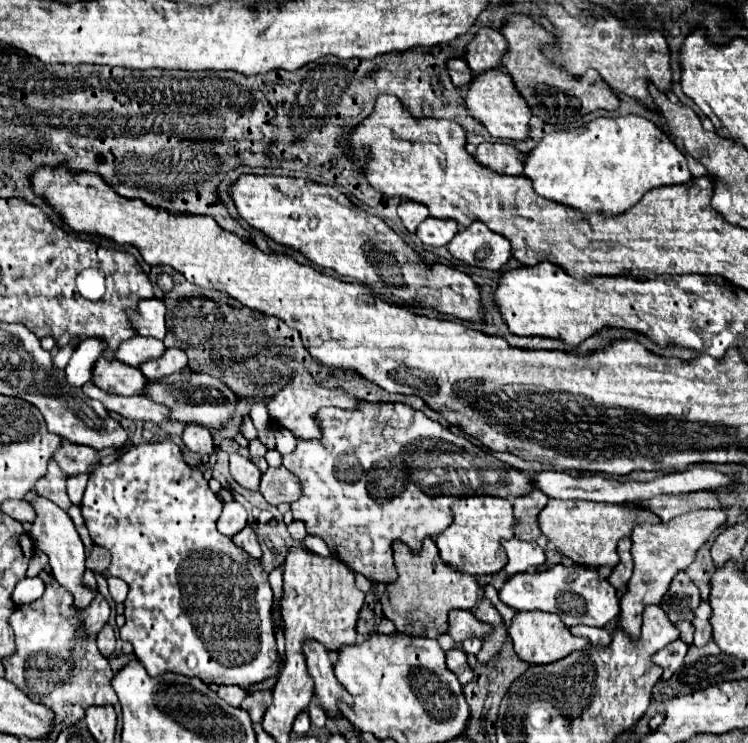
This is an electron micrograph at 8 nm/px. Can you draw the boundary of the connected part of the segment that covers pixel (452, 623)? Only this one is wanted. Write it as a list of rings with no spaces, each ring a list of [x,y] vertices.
[[[453,610],[453,612],[449,612],[449,628],[447,628],[447,634],[457,644],[461,644],[463,640],[473,638],[473,636],[481,638],[481,634],[489,634],[489,632],[491,632],[491,626],[479,622],[473,616],[473,612],[469,612],[469,610]]]

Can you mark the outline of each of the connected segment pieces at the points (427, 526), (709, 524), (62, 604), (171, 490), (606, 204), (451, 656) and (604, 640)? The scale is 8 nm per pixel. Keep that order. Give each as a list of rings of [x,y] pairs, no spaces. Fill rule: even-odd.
[[[359,402],[359,408],[355,410],[341,410],[331,406],[321,408],[317,412],[317,420],[321,422],[323,438],[309,442],[299,440],[297,450],[283,456],[283,466],[301,482],[301,498],[291,502],[293,520],[301,520],[307,526],[309,534],[317,534],[327,542],[333,556],[341,558],[355,572],[375,582],[387,584],[397,578],[391,542],[403,540],[411,550],[417,552],[427,536],[441,534],[441,530],[452,523],[451,506],[455,498],[471,494],[493,494],[507,498],[509,494],[521,496],[535,488],[529,484],[527,474],[509,468],[483,450],[479,452],[479,458],[483,458],[483,468],[475,468],[477,448],[473,444],[451,434],[449,430],[443,430],[443,426],[429,420],[423,412],[417,412],[405,404]],[[493,468],[497,468],[497,476],[489,480],[489,474],[495,474],[491,472]]]
[[[695,510],[681,514],[673,518],[671,522],[661,524],[637,524],[631,540],[633,540],[633,560],[635,570],[629,580],[627,592],[621,598],[621,614],[617,620],[617,626],[629,632],[631,636],[639,636],[641,630],[641,614],[647,604],[659,604],[665,596],[665,590],[669,590],[669,584],[677,572],[687,570],[687,566],[695,560],[697,550],[711,538],[711,534],[721,528],[727,522],[725,510]]]
[[[51,580],[45,584],[45,594],[29,604],[17,606],[13,610],[13,616],[9,618],[9,624],[15,632],[15,652],[13,656],[7,656],[3,660],[5,666],[5,678],[9,682],[13,682],[17,688],[21,688],[31,700],[45,704],[47,708],[51,708],[57,718],[55,718],[55,726],[65,726],[65,724],[75,724],[79,720],[85,718],[87,708],[91,706],[105,706],[105,704],[117,704],[117,694],[111,688],[111,666],[109,660],[103,658],[97,650],[95,638],[97,632],[107,624],[109,620],[109,604],[107,600],[97,592],[97,596],[91,600],[89,606],[85,606],[83,610],[75,608],[73,604],[73,594],[67,592],[65,588],[61,588],[61,584],[57,584],[57,580]],[[77,628],[81,628],[87,638],[85,640],[75,640],[75,632]]]
[[[161,440],[161,442],[143,442],[133,448],[129,448],[125,454],[121,454],[113,464],[99,464],[95,472],[89,476],[83,502],[81,502],[81,514],[85,520],[85,526],[91,534],[91,540],[95,546],[107,548],[111,552],[111,562],[103,570],[103,578],[121,578],[129,586],[129,594],[125,600],[125,626],[119,630],[121,640],[127,640],[133,644],[133,652],[137,660],[145,666],[149,676],[159,676],[165,672],[179,672],[181,676],[189,678],[199,678],[205,684],[235,684],[241,688],[247,688],[251,684],[263,682],[271,676],[277,674],[279,670],[279,652],[275,646],[275,634],[271,628],[271,604],[273,604],[273,592],[267,580],[267,572],[263,570],[259,560],[249,558],[231,538],[223,536],[217,528],[215,522],[221,514],[223,502],[217,498],[217,494],[211,492],[207,480],[197,468],[191,468],[181,454],[181,448],[173,444],[171,440]]]
[[[619,116],[619,118],[595,118],[593,122],[571,130],[571,132],[551,132],[537,148],[527,156],[523,164],[525,178],[533,182],[533,190],[557,204],[581,210],[583,214],[623,214],[635,206],[647,190],[671,184],[691,182],[691,172],[687,158],[675,148],[675,144],[647,118],[641,116]]]
[[[453,648],[453,650],[447,652],[447,668],[459,678],[459,682],[461,682],[463,686],[473,680],[473,670],[471,670],[471,666],[467,664],[467,656],[465,656],[463,650]]]
[[[573,626],[571,632],[573,632],[575,636],[585,636],[585,638],[589,638],[593,646],[607,646],[607,644],[611,643],[611,633],[607,628]]]

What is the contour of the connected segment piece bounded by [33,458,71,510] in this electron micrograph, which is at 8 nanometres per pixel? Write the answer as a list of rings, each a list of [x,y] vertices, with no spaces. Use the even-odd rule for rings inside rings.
[[[51,458],[49,466],[47,466],[47,474],[41,480],[37,480],[37,484],[35,484],[33,490],[39,496],[45,496],[51,502],[55,502],[55,504],[59,504],[61,508],[67,510],[71,506],[71,500],[69,500],[69,496],[65,492],[65,478],[67,478],[65,472],[61,472],[61,468],[57,466],[57,462]]]

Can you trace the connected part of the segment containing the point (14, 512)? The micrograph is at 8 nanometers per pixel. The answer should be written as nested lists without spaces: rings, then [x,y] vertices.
[[[5,500],[5,504],[1,504],[1,512],[19,520],[21,524],[31,522],[35,518],[35,512],[33,512],[31,504],[25,502],[25,500]]]

